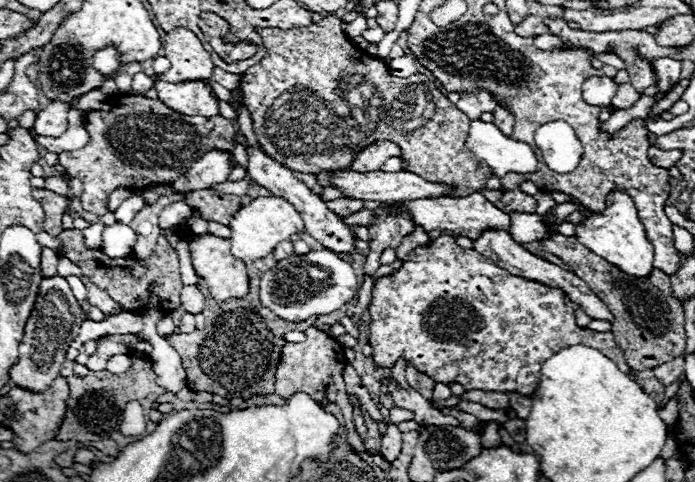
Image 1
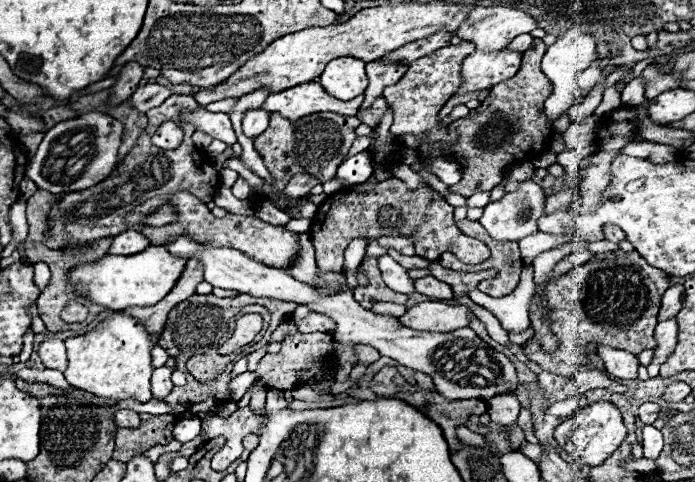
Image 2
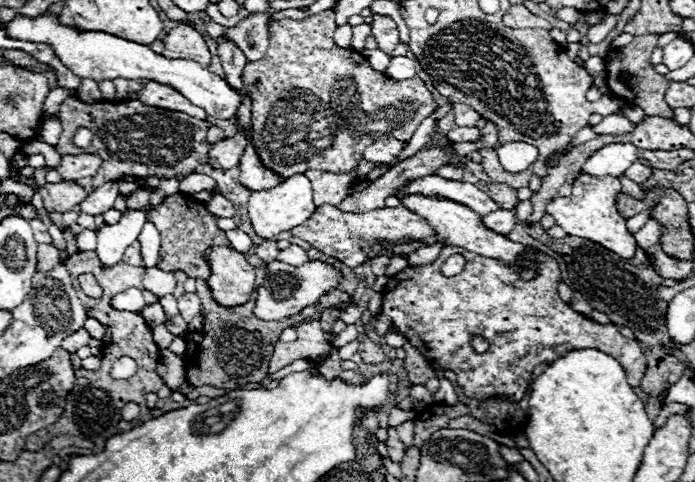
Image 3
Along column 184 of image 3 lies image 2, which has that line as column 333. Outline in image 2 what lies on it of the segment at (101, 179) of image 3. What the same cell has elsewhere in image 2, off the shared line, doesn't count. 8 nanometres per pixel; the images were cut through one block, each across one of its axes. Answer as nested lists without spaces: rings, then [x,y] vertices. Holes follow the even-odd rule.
[[[320,112],[314,116],[304,116],[296,124],[288,122],[280,114],[272,114],[268,130],[254,140],[254,148],[262,156],[264,164],[272,176],[272,183],[265,181],[263,189],[254,194],[252,202],[258,204],[260,200],[272,200],[277,206],[276,201],[274,201],[276,194],[285,198],[287,203],[292,205],[291,207],[305,202],[306,197],[292,199],[286,195],[285,187],[288,180],[298,172],[310,172],[316,178],[320,178],[320,182],[332,180],[336,176],[336,170],[342,164],[344,156],[348,154],[354,138],[356,138],[354,130],[358,124],[360,124],[360,120],[356,116],[336,116],[332,112]]]

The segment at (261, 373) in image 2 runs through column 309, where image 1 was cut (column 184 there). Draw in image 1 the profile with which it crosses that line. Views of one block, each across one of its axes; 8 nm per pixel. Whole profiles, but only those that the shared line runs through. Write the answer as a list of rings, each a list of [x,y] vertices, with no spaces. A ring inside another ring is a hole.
[[[200,278],[198,286],[206,298],[204,316],[206,328],[194,330],[192,334],[172,334],[168,342],[182,356],[186,364],[186,386],[194,392],[210,392],[222,398],[244,398],[250,400],[254,396],[274,394],[274,374],[280,364],[280,354],[274,354],[274,338],[284,336],[290,330],[306,330],[316,324],[318,318],[310,318],[304,322],[286,322],[266,306],[258,302],[258,292],[250,290],[244,298],[216,302],[206,282]]]

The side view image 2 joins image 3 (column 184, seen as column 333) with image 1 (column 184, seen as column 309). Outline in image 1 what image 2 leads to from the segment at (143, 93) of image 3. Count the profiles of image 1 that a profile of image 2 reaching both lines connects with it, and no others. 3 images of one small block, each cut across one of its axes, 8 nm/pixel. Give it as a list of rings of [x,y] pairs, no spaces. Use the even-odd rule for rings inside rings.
[[[156,80],[154,88],[158,90],[158,98],[174,112],[182,112],[184,116],[218,116],[218,100],[212,94],[212,86],[204,82],[160,82]]]

